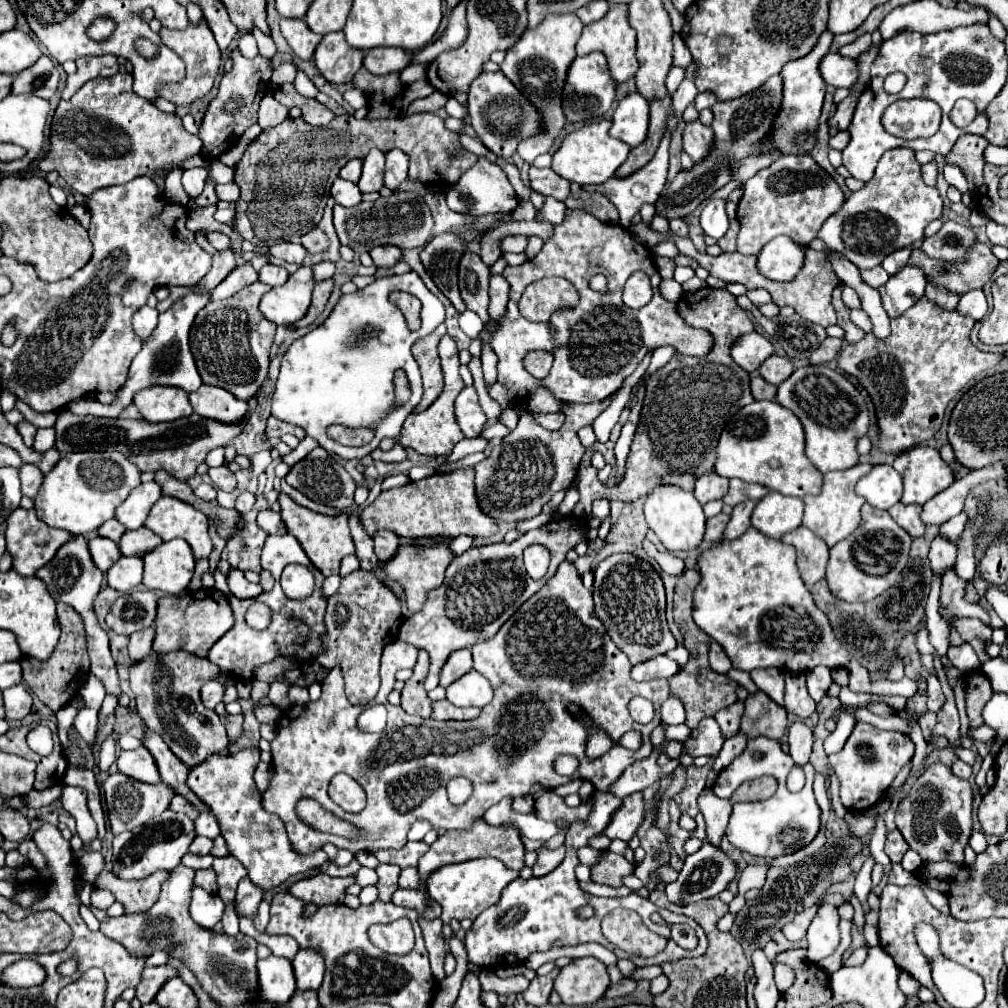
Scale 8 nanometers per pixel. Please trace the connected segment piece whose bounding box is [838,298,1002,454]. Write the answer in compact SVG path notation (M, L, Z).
M922 298L922 302L916 302L910 310L906 310L900 318L892 320L892 334L880 342L874 338L874 334L866 334L860 342L850 344L848 348L842 350L838 358L840 370L848 372L858 380L858 384L870 394L876 406L876 416L880 424L880 446L886 452L900 452L910 446L920 444L920 422L942 422L944 410L948 402L954 398L962 386L972 380L976 374L994 368L1000 360L1002 354L990 354L990 352L980 352L968 338L970 330L974 326L972 318L960 318L956 310L946 312L940 310L936 304L928 302Z

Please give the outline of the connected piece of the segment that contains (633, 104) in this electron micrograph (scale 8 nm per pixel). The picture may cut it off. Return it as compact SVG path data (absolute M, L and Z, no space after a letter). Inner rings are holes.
M638 92L628 94L618 102L610 134L634 148L646 138L648 118L650 118L650 108L646 98Z

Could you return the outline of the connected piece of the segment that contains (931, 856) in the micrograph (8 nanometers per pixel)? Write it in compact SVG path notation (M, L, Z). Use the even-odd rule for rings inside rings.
M944 764L930 766L896 808L896 826L904 840L922 856L922 862L964 862L964 846L972 832L972 786L960 780Z

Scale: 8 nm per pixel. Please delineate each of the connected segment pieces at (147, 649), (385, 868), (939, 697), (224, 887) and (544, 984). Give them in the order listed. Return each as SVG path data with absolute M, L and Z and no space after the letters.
M154 628L140 630L130 636L130 658L136 662L136 658L146 658L152 652L152 640L154 640Z
M378 864L376 866L376 874L378 874L378 898L382 902L390 902L392 894L398 890L398 876L400 876L400 868L394 864Z
M931 674L927 680L926 696L928 700L928 712L938 714L938 710L940 710L944 704L945 696L942 692L942 687L940 682L938 682L936 674Z
M226 856L226 858L214 858L212 864L214 872L218 874L218 896L228 904L234 902L236 896L236 886L240 882L240 878L244 878L246 868L242 866L242 862L238 862L234 856Z
M554 968L554 970L552 970L550 974L546 974L546 976L534 978L534 980L530 982L528 990L522 992L524 1002L526 1002L526 1004L532 1004L532 1006L544 1006L544 1004L548 1002L548 996L550 996L550 992L552 992L552 982L554 982L556 976L558 976L558 968Z

